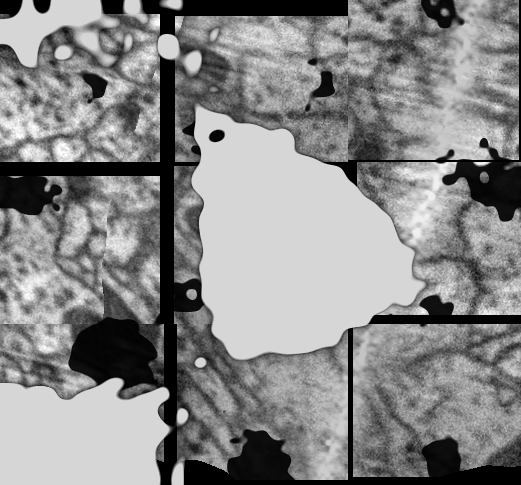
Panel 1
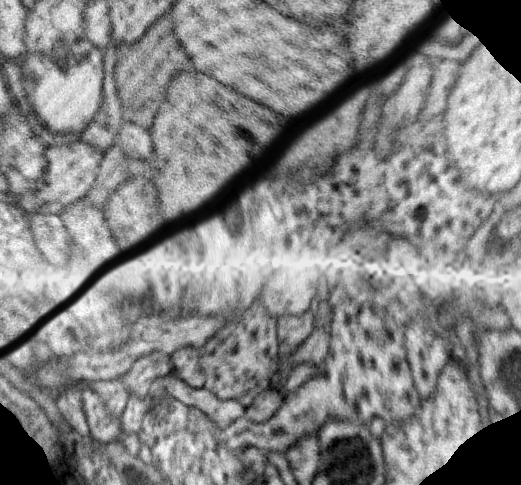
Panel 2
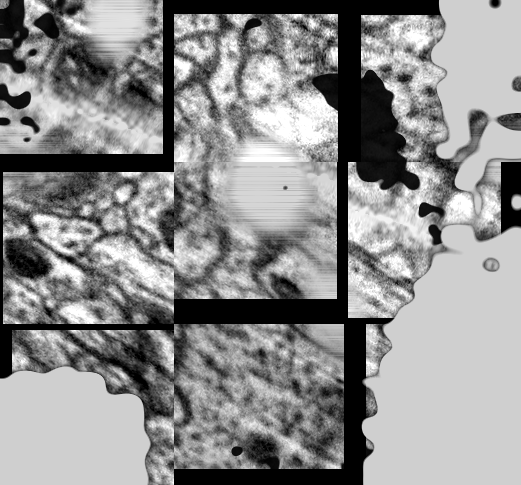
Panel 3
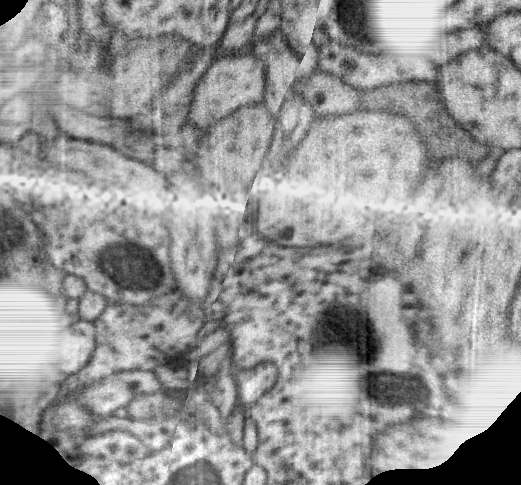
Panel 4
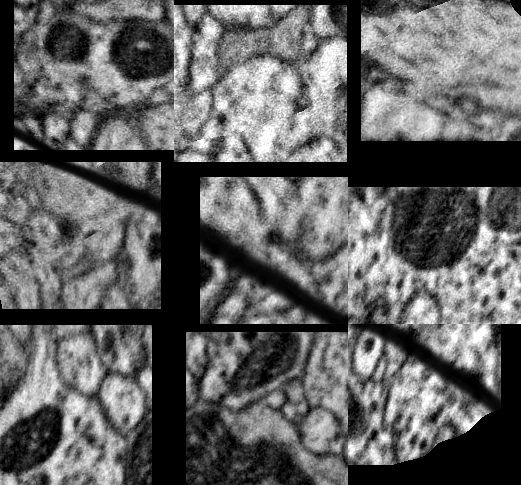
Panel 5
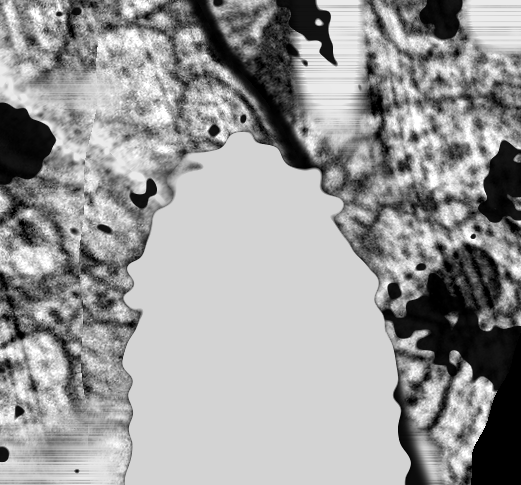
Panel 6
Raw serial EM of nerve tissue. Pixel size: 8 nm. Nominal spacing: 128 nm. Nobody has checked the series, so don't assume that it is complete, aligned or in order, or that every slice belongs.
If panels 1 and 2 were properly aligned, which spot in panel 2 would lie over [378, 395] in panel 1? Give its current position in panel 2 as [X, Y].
[345, 43]

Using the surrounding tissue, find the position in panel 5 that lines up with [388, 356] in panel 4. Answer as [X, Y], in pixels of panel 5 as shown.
[474, 192]

